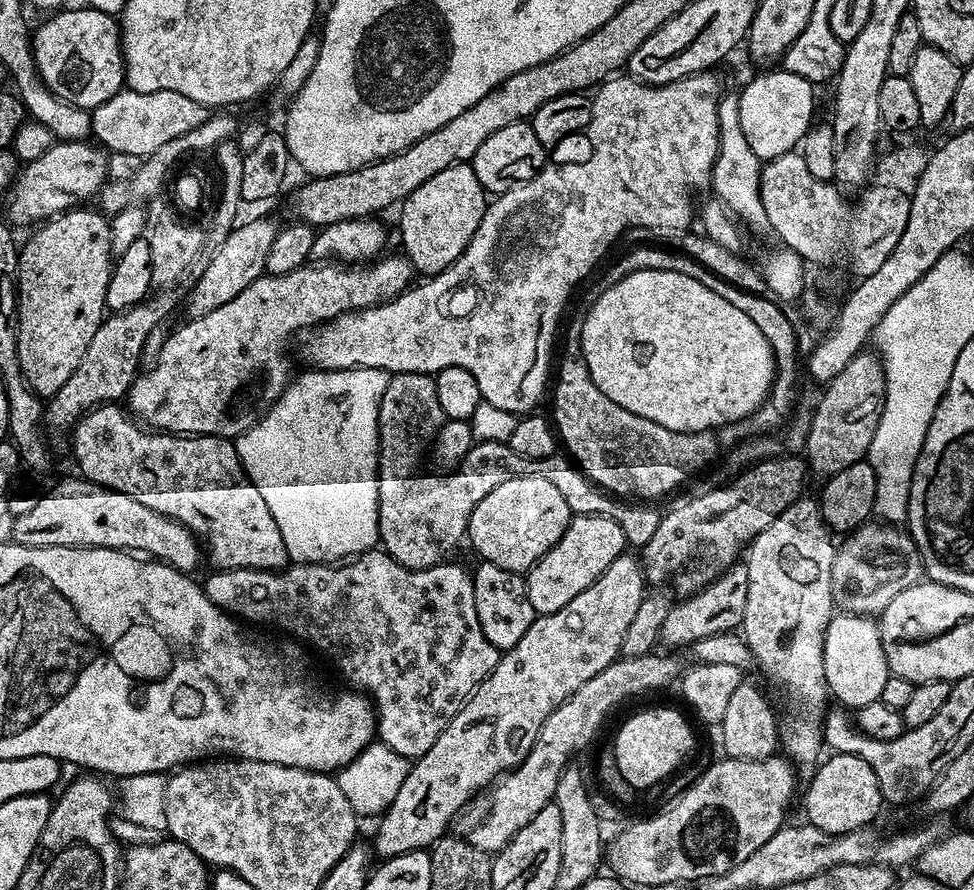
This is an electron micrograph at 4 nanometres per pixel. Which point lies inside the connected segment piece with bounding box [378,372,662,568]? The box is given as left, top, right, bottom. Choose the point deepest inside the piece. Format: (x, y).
(423, 518)

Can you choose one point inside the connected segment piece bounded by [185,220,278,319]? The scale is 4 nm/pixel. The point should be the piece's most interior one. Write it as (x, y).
(240, 261)

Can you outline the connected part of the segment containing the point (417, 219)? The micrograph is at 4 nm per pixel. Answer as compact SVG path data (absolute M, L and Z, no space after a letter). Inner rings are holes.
M471 163L455 164L434 174L434 178L422 182L399 205L403 255L419 275L421 272L421 277L431 278L446 271L466 250L470 238L474 238L488 206L484 187L478 182Z

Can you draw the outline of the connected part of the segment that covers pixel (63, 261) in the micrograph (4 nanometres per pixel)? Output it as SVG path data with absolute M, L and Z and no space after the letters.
M87 208L69 209L57 217L53 217L44 225L41 225L26 242L25 246L19 249L17 255L17 279L18 279L18 311L20 314L20 329L18 330L18 362L20 363L20 373L24 376L24 381L29 388L41 398L51 398L55 393L66 385L66 380L70 378L74 370L77 370L78 364L82 362L86 354L87 347L90 346L95 331L106 317L104 299L106 298L106 286L110 282L111 267L114 263L114 257L111 250L111 230L109 219L97 209L86 210Z

